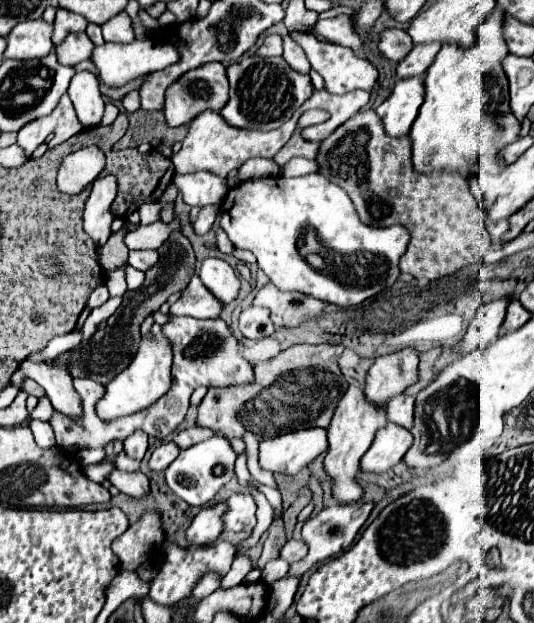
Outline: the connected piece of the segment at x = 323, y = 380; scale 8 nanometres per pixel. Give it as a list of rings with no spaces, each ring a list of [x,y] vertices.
[[[298,344],[280,352],[268,362],[254,364],[254,382],[228,386],[228,388],[210,388],[198,406],[198,426],[206,426],[214,432],[224,432],[228,438],[244,440],[248,448],[248,470],[250,474],[266,484],[276,488],[274,474],[258,466],[258,444],[264,438],[278,436],[290,430],[302,428],[328,428],[334,408],[344,396],[348,382],[338,368],[338,358],[342,346],[334,344]]]

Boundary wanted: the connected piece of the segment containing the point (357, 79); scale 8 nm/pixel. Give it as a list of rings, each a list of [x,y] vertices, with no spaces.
[[[292,34],[292,38],[302,46],[306,52],[312,70],[316,70],[324,78],[324,88],[330,94],[346,94],[352,90],[366,90],[370,92],[378,80],[378,70],[368,62],[358,58],[350,48],[340,46],[340,44],[328,44],[328,42],[318,42],[312,34]]]

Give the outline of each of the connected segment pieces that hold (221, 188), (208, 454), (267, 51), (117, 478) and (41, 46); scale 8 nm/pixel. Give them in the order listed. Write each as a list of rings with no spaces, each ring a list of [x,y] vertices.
[[[194,172],[186,176],[174,176],[172,182],[182,192],[184,202],[198,208],[204,208],[210,204],[220,206],[228,192],[226,182],[212,172]]]
[[[212,436],[210,440],[194,444],[194,448],[180,450],[178,460],[174,460],[164,470],[166,484],[174,494],[178,494],[190,506],[206,506],[210,500],[214,500],[218,490],[230,482],[234,474],[234,462],[236,462],[236,452],[228,444],[228,440],[222,436]]]
[[[266,36],[264,44],[258,50],[258,56],[282,56],[282,38],[280,36]]]
[[[112,470],[108,476],[110,484],[116,486],[120,492],[132,496],[132,498],[140,498],[144,496],[150,486],[148,486],[148,478],[142,472],[122,472],[122,470]]]
[[[44,20],[20,22],[6,36],[8,48],[4,50],[4,58],[24,60],[24,58],[48,56],[54,48],[52,32],[54,32],[54,26],[44,22]]]

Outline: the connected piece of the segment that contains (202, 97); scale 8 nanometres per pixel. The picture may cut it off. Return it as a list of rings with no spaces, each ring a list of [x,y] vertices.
[[[220,62],[204,64],[194,72],[186,72],[186,76],[182,76],[180,80],[174,82],[174,86],[170,86],[170,92],[166,92],[164,116],[168,126],[184,126],[190,124],[190,120],[194,120],[204,110],[220,112],[226,102],[228,102],[228,76],[224,64]]]

